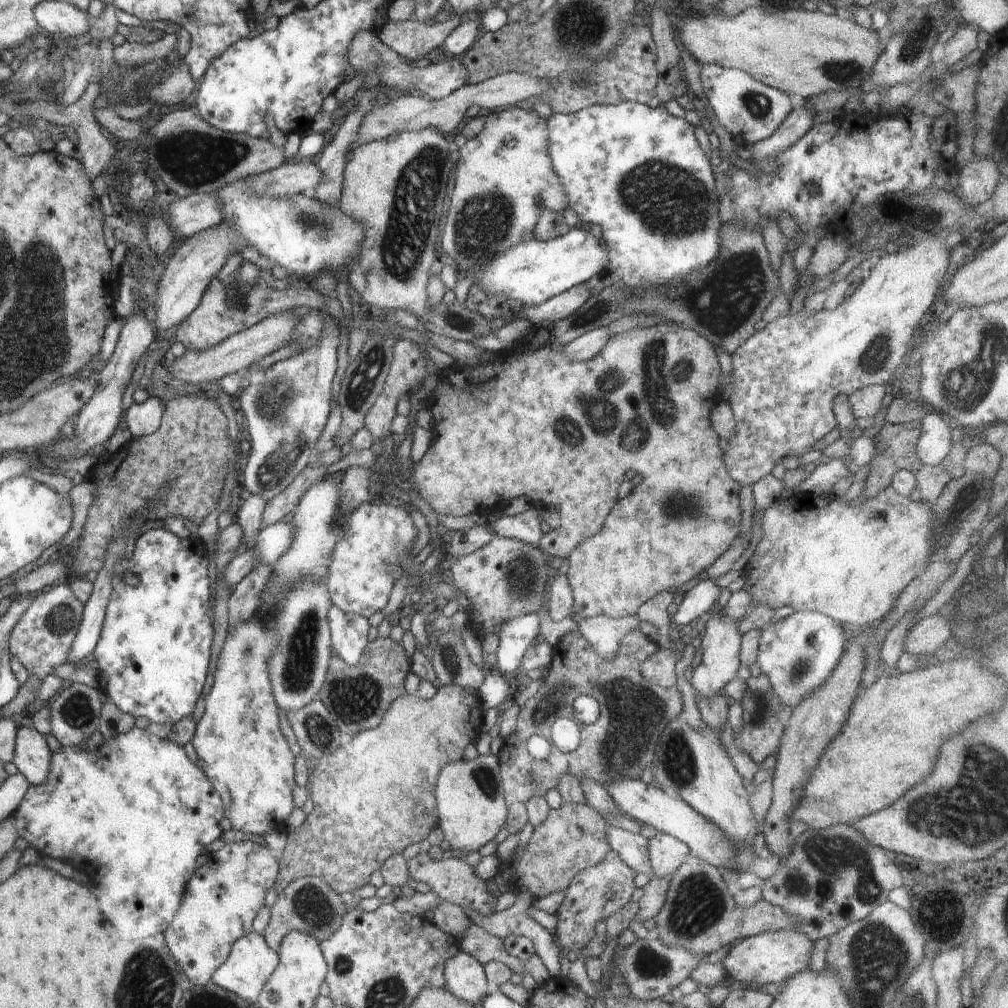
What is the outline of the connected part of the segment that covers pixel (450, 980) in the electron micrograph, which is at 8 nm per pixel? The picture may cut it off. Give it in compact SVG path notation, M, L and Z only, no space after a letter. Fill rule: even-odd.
M460 950L446 962L443 971L444 988L456 999L475 1005L487 996L488 982L483 966Z

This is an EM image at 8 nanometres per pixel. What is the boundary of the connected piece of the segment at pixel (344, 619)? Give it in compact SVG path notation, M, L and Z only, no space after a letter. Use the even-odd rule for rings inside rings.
M334 604L328 615L333 653L347 666L356 666L369 644L368 620L356 614L341 612Z

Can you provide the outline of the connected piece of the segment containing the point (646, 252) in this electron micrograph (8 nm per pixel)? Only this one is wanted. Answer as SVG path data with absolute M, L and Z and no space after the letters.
M623 101L616 105L593 105L581 109L576 113L553 113L546 120L547 150L551 166L559 184L565 193L567 206L574 210L581 222L598 224L604 232L604 242L607 247L608 268L613 286L622 289L625 287L630 293L642 293L651 287L674 284L677 279L688 279L698 273L709 263L712 263L721 250L720 194L718 180L713 176L708 152L702 150L696 139L695 128L684 117L676 117L666 110L664 105L657 103L655 106Z

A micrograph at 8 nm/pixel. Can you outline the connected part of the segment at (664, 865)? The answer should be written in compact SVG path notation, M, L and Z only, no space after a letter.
M665 833L649 840L649 858L654 876L672 875L681 864L691 859L686 844Z

